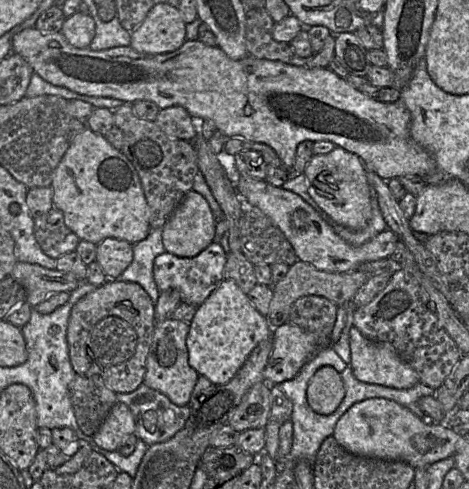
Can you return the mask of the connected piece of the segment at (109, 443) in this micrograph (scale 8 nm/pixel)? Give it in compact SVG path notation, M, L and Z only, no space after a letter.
M124 403L113 405L107 417L92 436L93 442L106 451L117 451L130 434L135 432L132 412Z

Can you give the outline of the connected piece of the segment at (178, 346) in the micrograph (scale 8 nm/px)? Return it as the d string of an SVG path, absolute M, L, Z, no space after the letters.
M173 318L155 323L143 381L143 384L166 395L173 404L181 407L190 403L192 391L199 377L188 363L186 346L188 332L189 323Z

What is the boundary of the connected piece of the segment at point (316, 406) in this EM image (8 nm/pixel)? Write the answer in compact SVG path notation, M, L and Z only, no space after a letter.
M331 366L320 368L309 382L306 398L310 408L320 415L332 414L345 396L339 372Z

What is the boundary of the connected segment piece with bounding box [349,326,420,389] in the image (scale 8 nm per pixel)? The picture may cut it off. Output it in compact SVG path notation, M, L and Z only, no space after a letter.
M353 326L349 344L350 367L357 380L396 389L408 389L420 383L416 371L400 358L391 343L370 340Z

